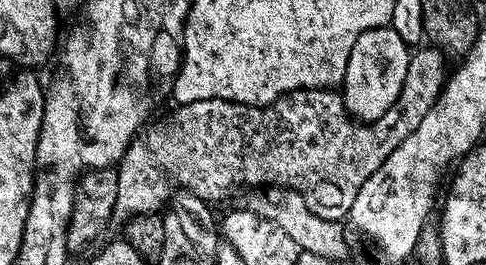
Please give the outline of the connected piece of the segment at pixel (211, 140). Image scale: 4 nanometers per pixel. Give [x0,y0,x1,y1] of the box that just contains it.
[112,47,448,227]

